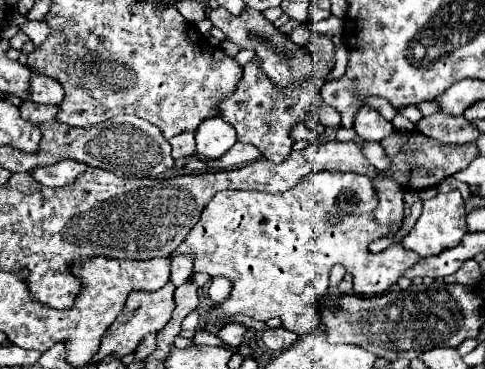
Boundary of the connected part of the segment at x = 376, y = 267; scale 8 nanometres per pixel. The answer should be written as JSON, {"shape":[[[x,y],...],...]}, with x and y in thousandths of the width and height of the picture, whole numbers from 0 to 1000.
{"shape":[[[660,463],[660,469],[643,469],[635,474],[631,485],[619,485],[619,496],[610,507],[602,507],[598,518],[586,518],[586,523],[573,523],[573,528],[561,528],[561,523],[536,523],[536,518],[454,518],[445,523],[433,550],[425,556],[412,599],[400,610],[400,621],[388,631],[388,642],[379,648],[379,659],[355,686],[359,691],[371,691],[371,686],[400,686],[404,691],[404,707],[400,707],[400,734],[408,740],[429,740],[429,745],[454,745],[454,751],[466,751],[474,767],[478,767],[478,794],[470,810],[462,810],[454,827],[441,827],[437,837],[429,837],[425,848],[425,875],[421,875],[421,892],[437,908],[449,908],[454,902],[454,870],[466,870],[466,859],[482,859],[491,848],[499,854],[511,854],[528,870],[553,870],[561,859],[577,859],[581,864],[581,881],[594,892],[594,897],[606,897],[614,908],[627,908],[635,897],[647,897],[652,892],[652,837],[647,832],[647,816],[660,810],[672,783],[676,783],[676,740],[689,718],[709,718],[709,729],[730,751],[730,794],[742,799],[742,805],[779,805],[788,799],[792,789],[800,789],[808,772],[816,772],[816,762],[833,745],[837,729],[854,724],[870,696],[862,696],[854,680],[841,680],[833,675],[829,659],[808,659],[804,669],[796,669],[792,680],[784,686],[763,686],[759,680],[759,664],[767,653],[779,653],[788,642],[808,642],[816,637],[825,621],[829,621],[829,604],[812,604],[804,615],[788,615],[775,588],[771,588],[771,566],[779,561],[779,528],[775,518],[767,512],[767,491],[755,480],[755,474],[734,474],[734,469],[693,469],[693,463]]]}

